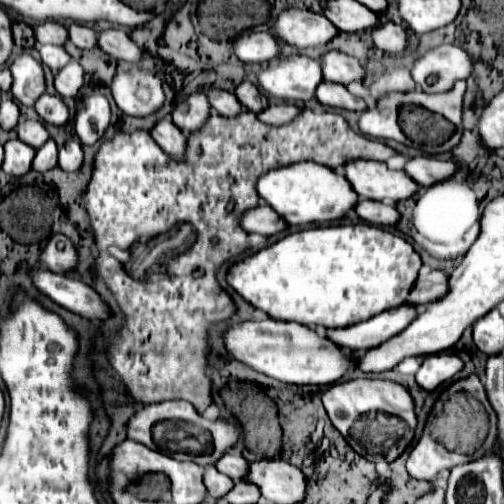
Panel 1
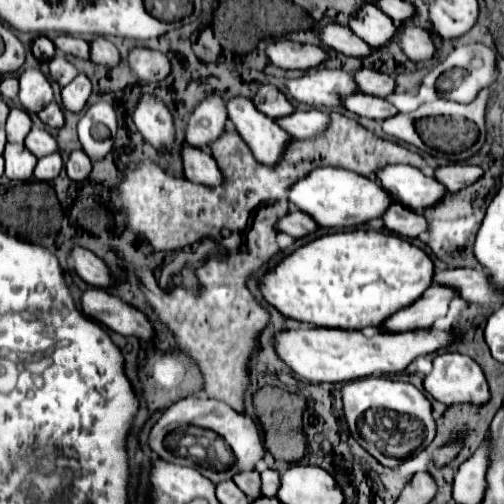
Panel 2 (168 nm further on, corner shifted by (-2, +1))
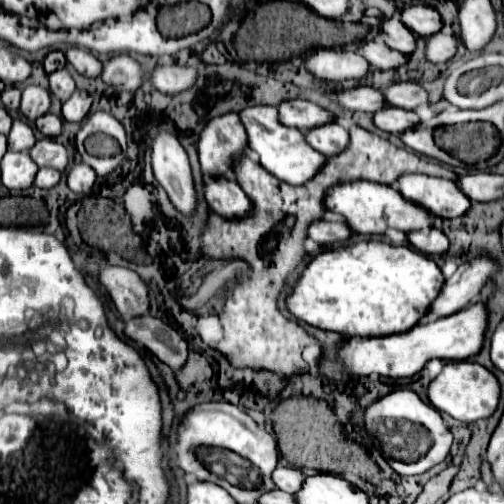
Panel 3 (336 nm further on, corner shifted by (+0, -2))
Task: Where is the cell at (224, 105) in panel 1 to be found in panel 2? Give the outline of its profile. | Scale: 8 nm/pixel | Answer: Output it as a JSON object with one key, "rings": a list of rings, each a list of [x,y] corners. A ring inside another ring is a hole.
{"rings":[[[230,98],[226,106],[230,120],[234,122],[244,142],[250,146],[254,158],[262,164],[278,164],[294,138],[284,132],[276,120],[254,108],[254,102],[248,98]]]}

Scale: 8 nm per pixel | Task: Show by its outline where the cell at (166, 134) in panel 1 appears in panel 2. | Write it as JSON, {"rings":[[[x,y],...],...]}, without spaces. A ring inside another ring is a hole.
{"rings":[[[192,146],[184,148],[182,160],[184,160],[184,174],[188,180],[192,180],[196,184],[210,186],[210,188],[224,184],[224,176],[208,150],[204,152],[204,150],[192,148]]]}

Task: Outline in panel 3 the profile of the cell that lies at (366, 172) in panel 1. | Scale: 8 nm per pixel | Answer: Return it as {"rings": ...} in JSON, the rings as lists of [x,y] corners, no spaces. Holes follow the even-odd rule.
{"rings":[[[408,173],[398,177],[396,189],[406,201],[424,207],[432,215],[434,226],[436,217],[460,217],[470,207],[470,199],[466,199],[466,195],[462,195],[462,191],[458,191],[458,185],[450,179]]]}

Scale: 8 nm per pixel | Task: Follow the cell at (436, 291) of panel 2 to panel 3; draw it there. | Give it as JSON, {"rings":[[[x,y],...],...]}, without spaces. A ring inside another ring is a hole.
{"rings":[[[476,257],[470,263],[464,263],[458,267],[458,271],[444,281],[438,297],[428,307],[428,317],[448,317],[464,307],[468,303],[474,303],[478,299],[478,293],[488,277],[492,277],[498,271],[496,261],[488,257]]]}

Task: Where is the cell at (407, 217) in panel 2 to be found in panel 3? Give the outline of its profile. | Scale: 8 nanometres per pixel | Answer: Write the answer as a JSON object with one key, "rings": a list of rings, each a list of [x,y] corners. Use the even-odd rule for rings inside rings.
{"rings":[[[438,227],[408,231],[406,237],[418,251],[424,251],[424,253],[440,255],[440,253],[444,253],[448,249],[448,237]]]}

